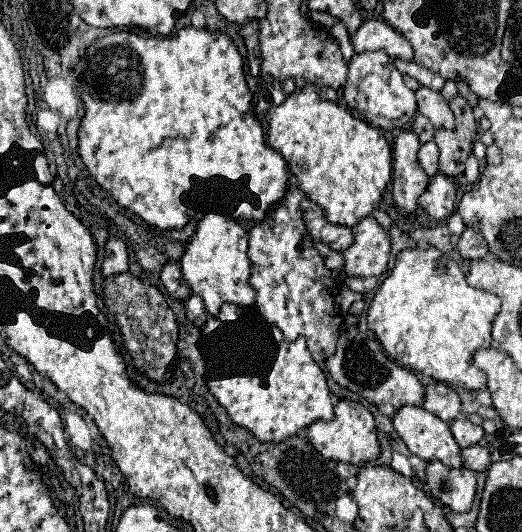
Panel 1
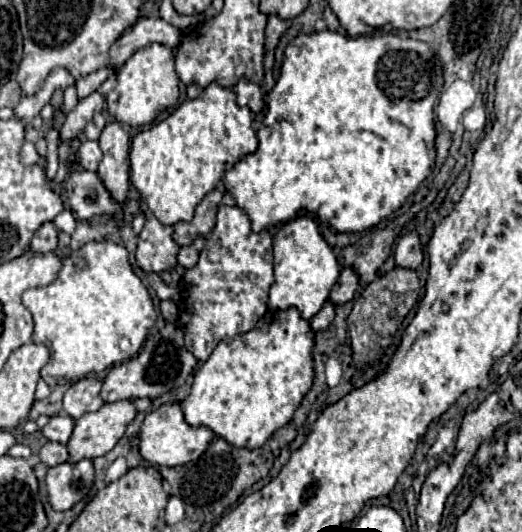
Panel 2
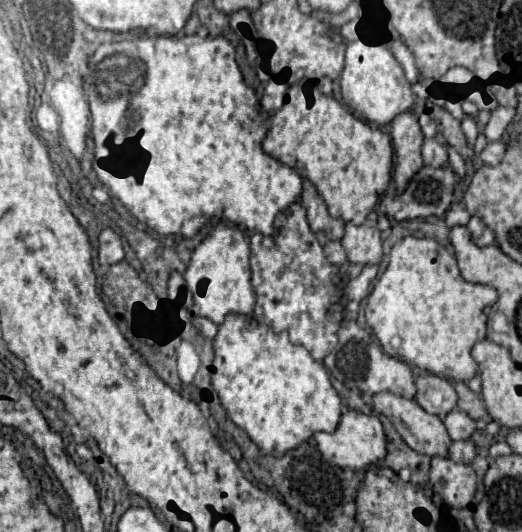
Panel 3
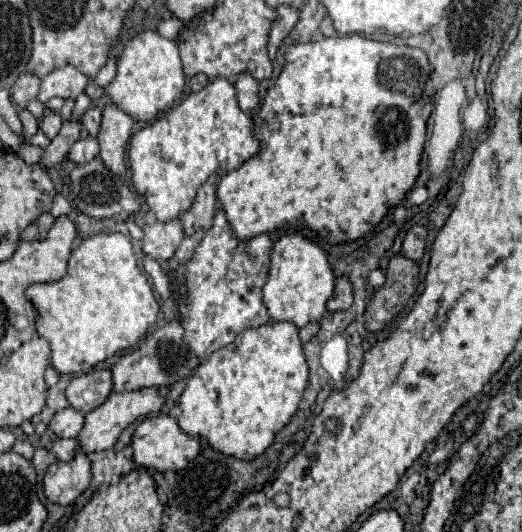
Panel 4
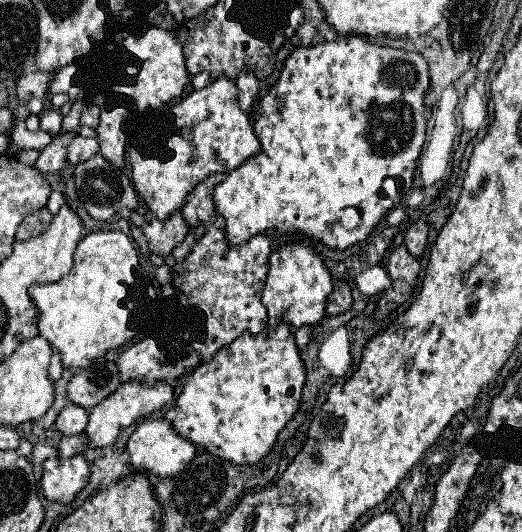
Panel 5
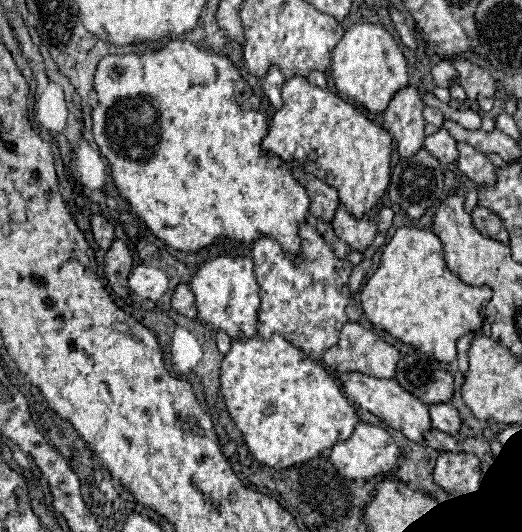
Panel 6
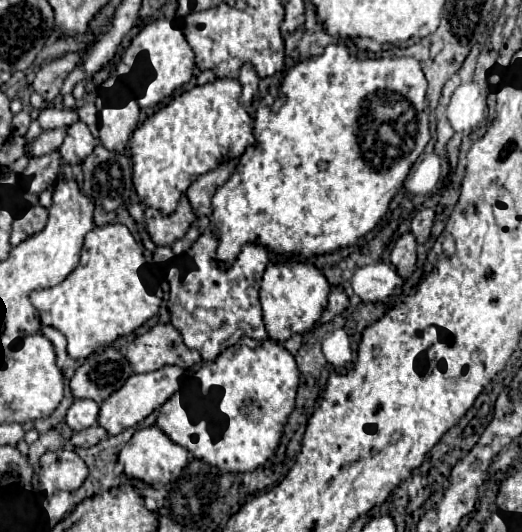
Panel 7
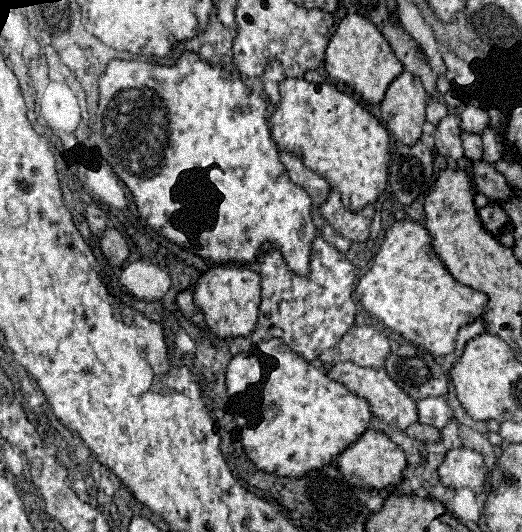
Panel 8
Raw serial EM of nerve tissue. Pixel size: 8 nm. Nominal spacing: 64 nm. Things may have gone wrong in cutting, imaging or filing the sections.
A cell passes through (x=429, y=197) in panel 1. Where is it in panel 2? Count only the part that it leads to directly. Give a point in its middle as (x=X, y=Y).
(x=88, y=199)

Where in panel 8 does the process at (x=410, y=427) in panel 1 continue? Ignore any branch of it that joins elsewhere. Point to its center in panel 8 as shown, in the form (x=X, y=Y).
(x=390, y=404)

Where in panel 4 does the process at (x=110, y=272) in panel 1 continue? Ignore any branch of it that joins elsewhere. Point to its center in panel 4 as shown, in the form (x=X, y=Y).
(x=413, y=246)

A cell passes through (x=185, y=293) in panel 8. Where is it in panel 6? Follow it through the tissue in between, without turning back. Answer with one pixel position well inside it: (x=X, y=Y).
(x=182, y=302)

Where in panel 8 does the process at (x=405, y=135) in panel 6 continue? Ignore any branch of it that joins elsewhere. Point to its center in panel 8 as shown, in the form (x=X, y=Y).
(x=404, y=105)

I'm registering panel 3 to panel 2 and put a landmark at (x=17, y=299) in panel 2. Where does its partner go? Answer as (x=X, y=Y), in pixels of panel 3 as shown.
(x=504, y=299)

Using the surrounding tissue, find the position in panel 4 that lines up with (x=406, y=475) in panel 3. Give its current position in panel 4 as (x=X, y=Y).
(x=115, y=475)

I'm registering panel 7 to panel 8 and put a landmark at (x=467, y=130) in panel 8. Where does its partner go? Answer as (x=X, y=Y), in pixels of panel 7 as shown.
(x=54, y=130)

